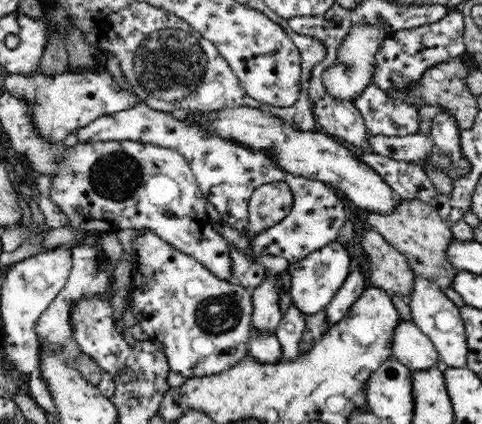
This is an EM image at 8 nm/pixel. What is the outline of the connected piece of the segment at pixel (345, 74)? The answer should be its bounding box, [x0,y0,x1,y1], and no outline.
[321,23,387,103]

